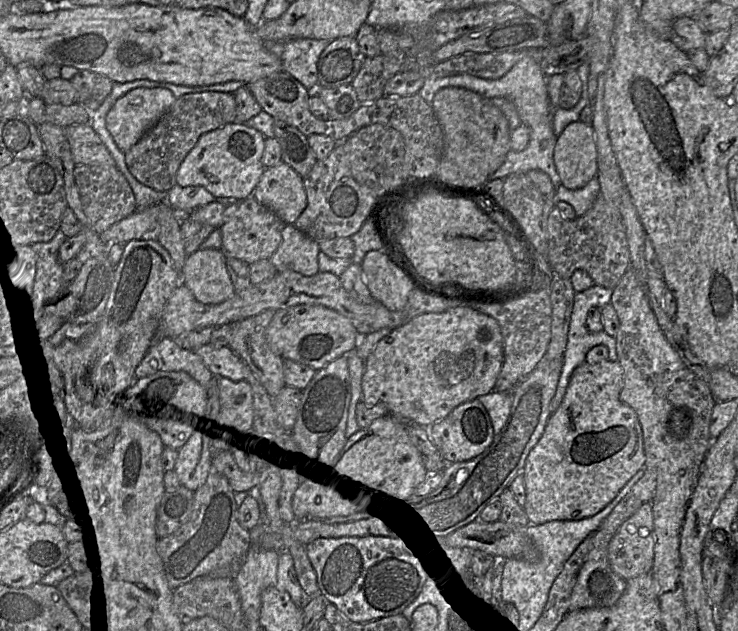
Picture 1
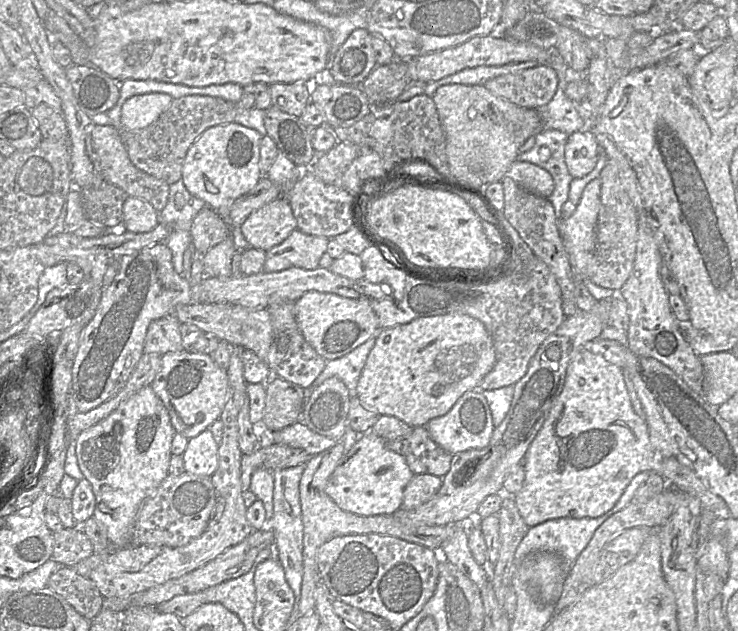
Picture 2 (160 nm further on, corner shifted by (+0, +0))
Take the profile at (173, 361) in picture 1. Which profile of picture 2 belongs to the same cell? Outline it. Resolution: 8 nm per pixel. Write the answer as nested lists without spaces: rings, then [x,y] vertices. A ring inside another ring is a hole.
[[[174,315],[154,320],[146,334],[144,353],[156,353],[163,356],[168,352],[183,351],[180,325],[181,323]]]

